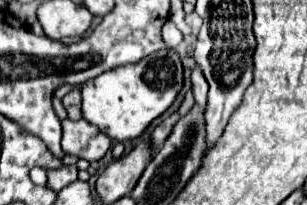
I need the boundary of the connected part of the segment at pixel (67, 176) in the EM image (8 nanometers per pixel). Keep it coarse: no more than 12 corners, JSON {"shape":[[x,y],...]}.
{"shape":[[62,166],[54,172],[54,180],[70,184],[78,178],[78,168]]}

